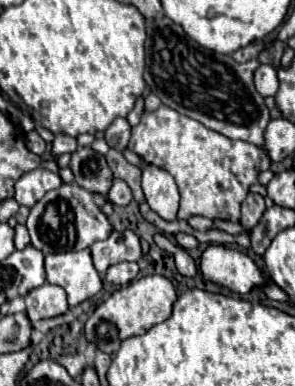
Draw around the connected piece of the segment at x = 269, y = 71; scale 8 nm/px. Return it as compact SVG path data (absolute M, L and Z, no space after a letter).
M260 65L254 71L254 85L256 85L256 91L262 97L276 95L276 91L278 91L278 75L276 75L276 69L272 65Z

